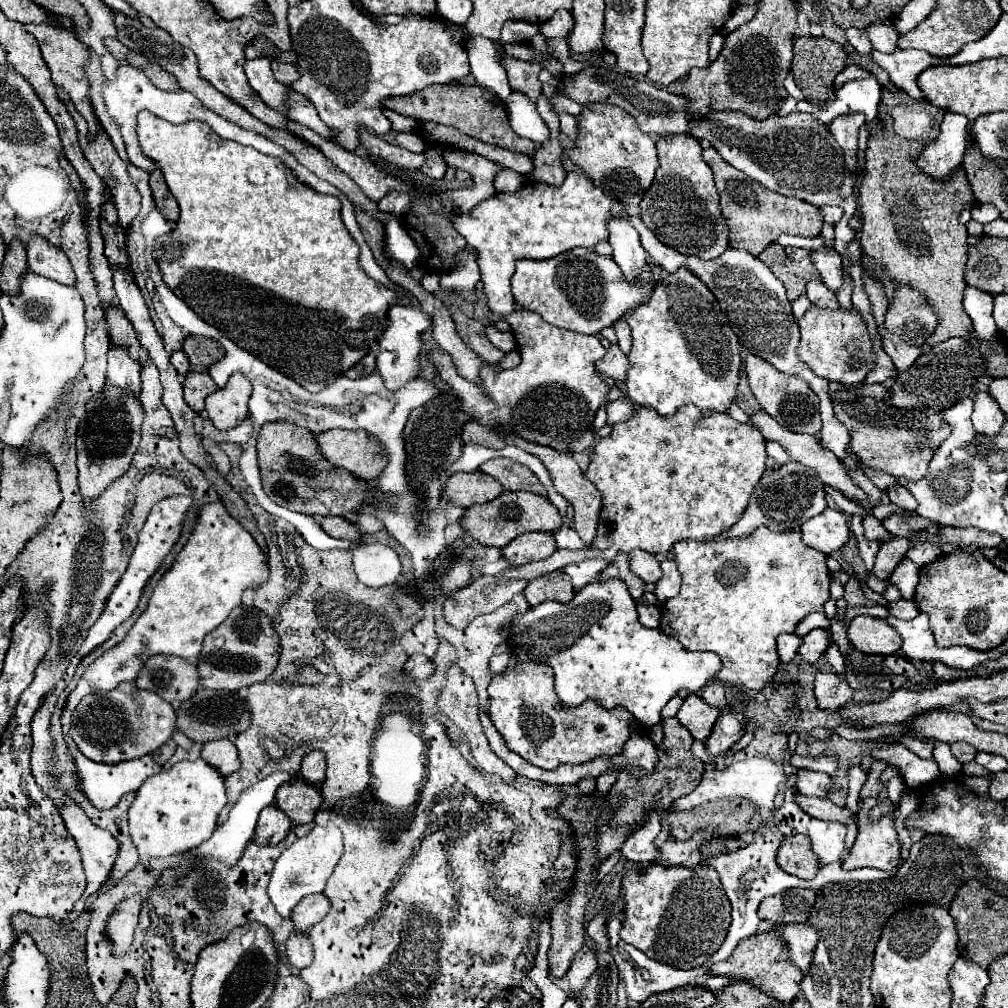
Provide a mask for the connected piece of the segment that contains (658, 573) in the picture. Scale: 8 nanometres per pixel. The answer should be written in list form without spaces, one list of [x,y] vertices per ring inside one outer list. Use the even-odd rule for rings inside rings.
[[[640,549],[630,553],[630,569],[646,583],[656,583],[662,577],[662,569],[660,569],[658,559],[652,553],[646,553]]]

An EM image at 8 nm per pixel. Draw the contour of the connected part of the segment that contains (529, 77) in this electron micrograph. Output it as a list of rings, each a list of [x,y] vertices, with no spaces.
[[[494,41],[494,45],[498,51],[498,61],[504,65],[504,69],[508,73],[510,87],[514,91],[526,93],[532,101],[536,101],[536,97],[542,93],[542,85],[538,81],[538,75],[542,69],[548,69],[552,73],[562,73],[562,65],[556,59],[546,61],[546,63],[528,63],[528,61],[520,61],[520,59],[514,61],[510,55],[506,55],[502,43]]]

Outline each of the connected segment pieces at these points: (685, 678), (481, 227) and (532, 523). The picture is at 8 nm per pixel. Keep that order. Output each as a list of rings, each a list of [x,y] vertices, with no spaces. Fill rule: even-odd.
[[[620,579],[592,581],[586,587],[582,587],[580,591],[576,591],[574,599],[570,603],[546,601],[538,607],[528,609],[510,627],[508,643],[512,647],[514,659],[518,659],[518,661],[534,659],[534,661],[546,663],[554,669],[556,695],[566,705],[576,707],[586,699],[598,701],[606,709],[614,709],[616,705],[622,705],[646,727],[660,723],[660,711],[678,691],[686,689],[690,693],[696,693],[708,681],[712,681],[716,677],[716,673],[722,669],[722,661],[716,653],[686,651],[674,637],[664,635],[660,629],[648,629],[648,627],[640,625],[640,621],[636,617],[636,603],[634,603],[632,595],[628,593],[624,581],[620,581]],[[598,587],[600,587],[600,595],[594,595],[594,589],[598,589]]]
[[[582,171],[568,173],[560,187],[528,183],[514,195],[494,193],[478,203],[470,213],[448,211],[438,195],[438,191],[414,191],[412,203],[420,203],[424,197],[428,197],[432,213],[444,215],[466,239],[468,247],[476,251],[476,263],[480,267],[484,291],[488,295],[488,307],[496,315],[514,311],[510,279],[516,271],[516,261],[550,259],[568,249],[594,247],[596,241],[608,239],[606,217],[612,211],[612,199],[594,187]]]
[[[504,491],[494,501],[468,507],[466,513],[460,519],[460,525],[478,543],[502,549],[514,537],[518,537],[520,533],[526,533],[526,531],[556,531],[562,525],[562,517],[560,517],[558,509],[542,495],[534,495],[534,493],[528,493],[528,491],[518,491],[518,493]]]

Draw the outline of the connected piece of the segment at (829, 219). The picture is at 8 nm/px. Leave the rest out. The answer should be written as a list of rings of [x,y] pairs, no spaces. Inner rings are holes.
[[[818,207],[820,211],[822,211],[822,215],[824,215],[824,221],[826,223],[830,223],[830,225],[834,225],[834,223],[838,223],[840,219],[842,219],[842,215],[844,215],[844,211],[840,209],[840,207]]]

